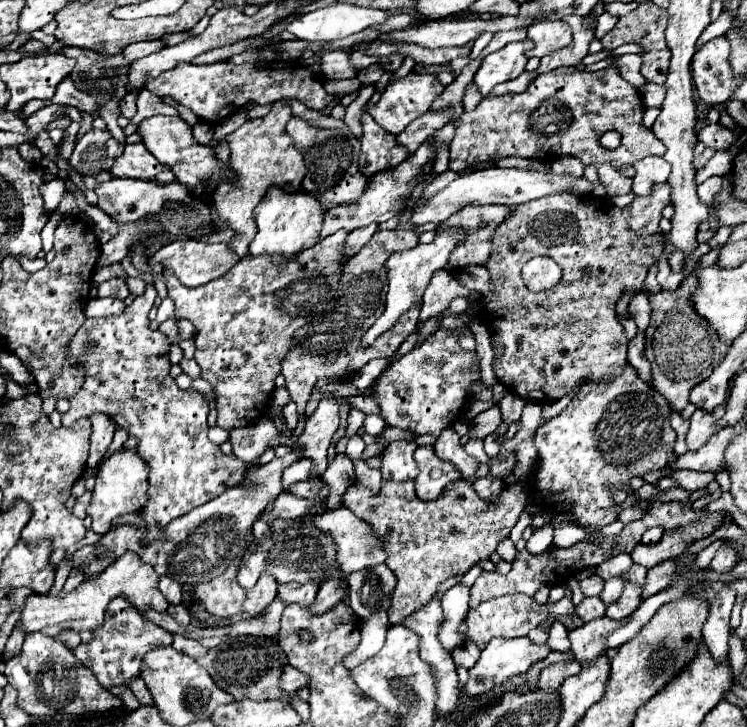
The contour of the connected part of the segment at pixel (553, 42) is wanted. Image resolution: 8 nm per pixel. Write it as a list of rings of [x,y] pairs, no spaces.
[[[563,20],[537,22],[537,24],[529,26],[527,36],[529,36],[529,40],[533,40],[533,48],[525,52],[527,58],[531,58],[531,56],[541,58],[541,56],[549,54],[551,50],[563,48],[571,42],[571,30],[569,30],[567,22],[563,22]]]

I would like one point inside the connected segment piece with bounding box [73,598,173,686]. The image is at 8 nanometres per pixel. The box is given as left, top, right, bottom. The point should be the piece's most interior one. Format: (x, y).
(115, 654)

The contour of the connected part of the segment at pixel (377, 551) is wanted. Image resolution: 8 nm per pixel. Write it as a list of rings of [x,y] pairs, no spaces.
[[[341,506],[335,512],[327,510],[325,514],[311,516],[311,522],[317,526],[317,530],[321,530],[321,532],[329,534],[329,538],[333,538],[337,564],[341,566],[341,572],[345,572],[347,576],[355,570],[365,570],[365,568],[371,568],[371,566],[377,566],[377,564],[385,562],[385,552],[381,548],[381,542],[371,532],[371,528],[365,522],[361,522],[349,508]]]

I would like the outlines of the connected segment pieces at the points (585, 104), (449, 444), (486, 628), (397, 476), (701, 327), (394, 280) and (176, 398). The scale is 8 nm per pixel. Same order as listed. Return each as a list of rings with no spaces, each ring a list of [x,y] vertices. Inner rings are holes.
[[[557,68],[539,74],[521,94],[487,96],[473,112],[463,112],[457,122],[457,134],[449,146],[449,170],[461,172],[471,162],[487,162],[505,156],[537,158],[543,162],[575,156],[583,164],[595,166],[609,160],[613,168],[619,170],[623,164],[633,164],[649,154],[665,154],[665,144],[641,124],[643,112],[645,108],[639,92],[629,86],[615,68],[589,74],[577,68]],[[607,130],[621,132],[621,143],[616,149],[622,150],[605,150],[599,146],[597,140]]]
[[[445,428],[443,434],[437,438],[433,448],[435,448],[437,458],[441,458],[443,462],[453,464],[463,478],[467,478],[469,482],[477,480],[477,474],[475,474],[477,472],[477,462],[475,462],[473,456],[469,456],[465,452],[465,448],[461,446],[461,436],[453,428]]]
[[[509,594],[509,596],[499,596],[499,598],[491,598],[481,602],[477,608],[469,610],[465,616],[465,626],[467,632],[465,636],[469,640],[473,640],[477,644],[479,650],[485,648],[485,644],[495,638],[517,638],[517,636],[527,636],[537,624],[541,624],[543,620],[547,620],[551,615],[558,618],[559,616],[573,614],[575,606],[572,600],[568,597],[563,597],[555,603],[548,603],[546,605],[537,604],[533,598],[525,596],[525,594]]]
[[[397,440],[389,442],[383,450],[383,466],[381,474],[387,480],[409,480],[417,476],[417,464],[413,460],[413,452],[417,450],[415,440]]]
[[[665,290],[651,292],[649,296],[651,304],[651,322],[645,330],[645,356],[651,362],[653,370],[653,382],[651,386],[663,394],[671,406],[671,410],[681,412],[689,402],[689,392],[695,384],[705,380],[717,362],[725,358],[731,342],[723,342],[713,326],[705,322],[695,310],[691,302],[687,302],[685,310],[677,304],[677,298]]]
[[[439,230],[435,240],[431,244],[417,244],[415,248],[411,250],[403,250],[403,252],[395,252],[389,256],[389,260],[385,262],[385,266],[389,268],[389,292],[387,292],[387,306],[385,306],[385,312],[381,314],[381,318],[377,318],[377,322],[365,332],[365,336],[361,338],[361,346],[371,346],[377,336],[381,336],[383,332],[391,330],[397,320],[411,308],[415,306],[417,302],[421,302],[421,296],[425,292],[425,288],[429,286],[431,282],[431,276],[435,270],[443,268],[449,260],[449,254],[451,250],[455,248],[457,240],[463,238],[463,234],[459,230]]]
[[[135,300],[131,306],[125,308],[123,314],[111,316],[111,318],[87,318],[85,324],[77,330],[73,340],[69,342],[69,360],[75,360],[81,364],[81,370],[85,372],[85,382],[81,390],[71,398],[69,412],[63,414],[63,426],[69,427],[83,416],[91,416],[95,412],[103,412],[109,418],[113,418],[115,428],[125,430],[129,436],[137,438],[137,452],[141,458],[149,464],[149,502],[141,510],[141,518],[145,520],[149,534],[143,540],[145,544],[157,540],[165,526],[179,516],[185,516],[189,510],[211,502],[219,494],[223,494],[227,488],[233,488],[241,484],[243,474],[249,466],[255,466],[255,462],[247,464],[239,460],[237,456],[225,456],[217,444],[213,444],[207,438],[207,414],[209,404],[205,404],[203,394],[193,390],[179,390],[175,380],[169,374],[171,362],[169,362],[169,338],[149,328],[149,310],[147,306],[139,306],[139,300]],[[93,340],[93,348],[83,354],[83,344],[89,344]]]

